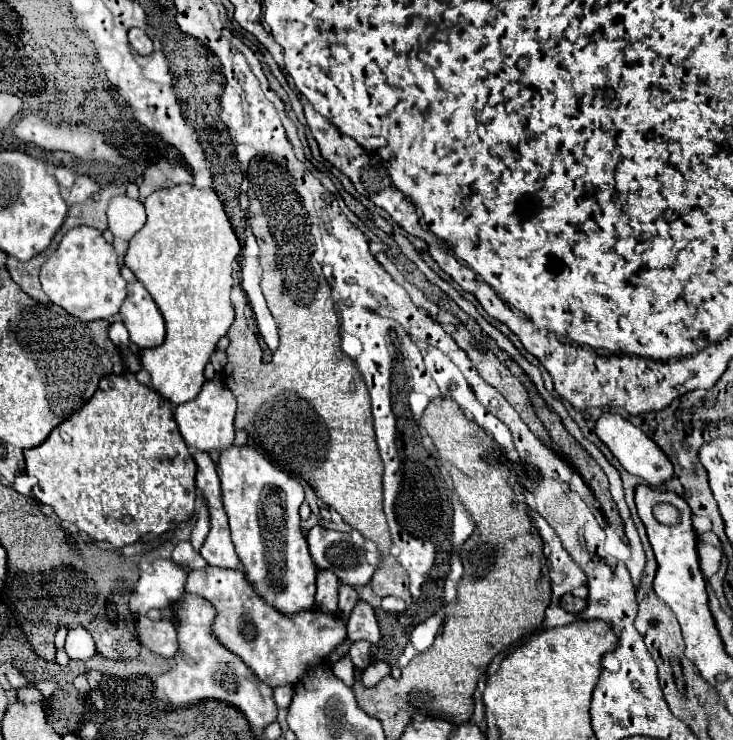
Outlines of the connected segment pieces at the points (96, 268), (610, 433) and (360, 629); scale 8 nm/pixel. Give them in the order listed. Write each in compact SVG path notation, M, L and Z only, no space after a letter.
M86 225L74 227L62 237L54 255L48 257L40 269L40 283L52 303L84 321L116 315L126 297L126 281L118 271L118 255L114 247L98 229Z
M604 411L602 417L596 421L596 435L612 451L612 455L620 461L620 465L628 473L642 477L648 485L662 485L674 477L674 467L668 461L668 457L662 453L662 449L652 439L648 439L638 427L634 427L630 421L622 419L618 413Z
M358 601L358 605L350 613L348 639L350 641L366 639L370 643L380 641L380 629L378 629L376 617L374 617L374 609L366 601Z

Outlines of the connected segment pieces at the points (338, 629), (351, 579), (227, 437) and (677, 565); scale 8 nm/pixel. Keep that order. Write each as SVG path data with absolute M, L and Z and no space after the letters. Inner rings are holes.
M200 569L192 571L186 581L186 591L212 601L218 611L214 635L270 687L296 685L312 667L324 665L334 649L346 639L346 621L320 611L304 611L294 617L276 613L248 585L242 569Z
M316 525L306 537L316 567L332 569L340 583L348 583L352 587L366 585L374 575L376 567L366 561L364 551L354 549L348 533L330 531L322 525Z
M216 373L214 379L208 379L200 391L200 395L184 405L176 407L176 423L180 427L180 433L186 441L186 445L192 451L224 451L234 441L234 413L236 413L236 397L228 389L228 385L222 381L220 373Z
M648 485L636 487L636 507L638 507L638 515L646 527L650 545L652 545L656 561L658 561L658 571L654 577L654 591L672 609L672 613L676 615L676 619L682 627L682 633L688 633L690 629L694 629L694 625L686 627L686 615L706 615L706 617L712 615L710 607L708 607L706 581L704 581L704 575L702 575L700 563L698 563L698 551L696 551L698 537L696 537L696 531L692 527L692 511L690 511L688 503L682 497L678 497L676 493L660 493L660 491L650 489ZM662 501L674 505L680 511L678 525L668 527L668 525L662 525L654 519L652 507L656 503L662 503Z

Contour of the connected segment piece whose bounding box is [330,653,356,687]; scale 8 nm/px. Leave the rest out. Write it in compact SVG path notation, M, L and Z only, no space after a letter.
M346 653L344 657L340 657L330 669L332 669L332 673L334 673L344 685L348 685L348 687L354 685L354 681L356 681L356 677L354 677L356 667L354 667L354 663L352 663L352 659L350 659L348 653Z

